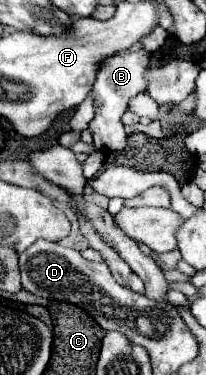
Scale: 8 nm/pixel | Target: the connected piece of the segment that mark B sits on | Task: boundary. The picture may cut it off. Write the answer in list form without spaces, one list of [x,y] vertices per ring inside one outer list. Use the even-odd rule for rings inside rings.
[[[139,49],[139,51],[119,51],[117,55],[105,59],[97,69],[97,79],[91,89],[95,117],[89,123],[89,129],[93,133],[93,143],[97,149],[107,147],[109,151],[123,151],[127,133],[123,131],[121,117],[129,109],[129,99],[133,99],[137,93],[145,93],[145,71],[149,71],[149,67],[151,67],[151,53]]]

